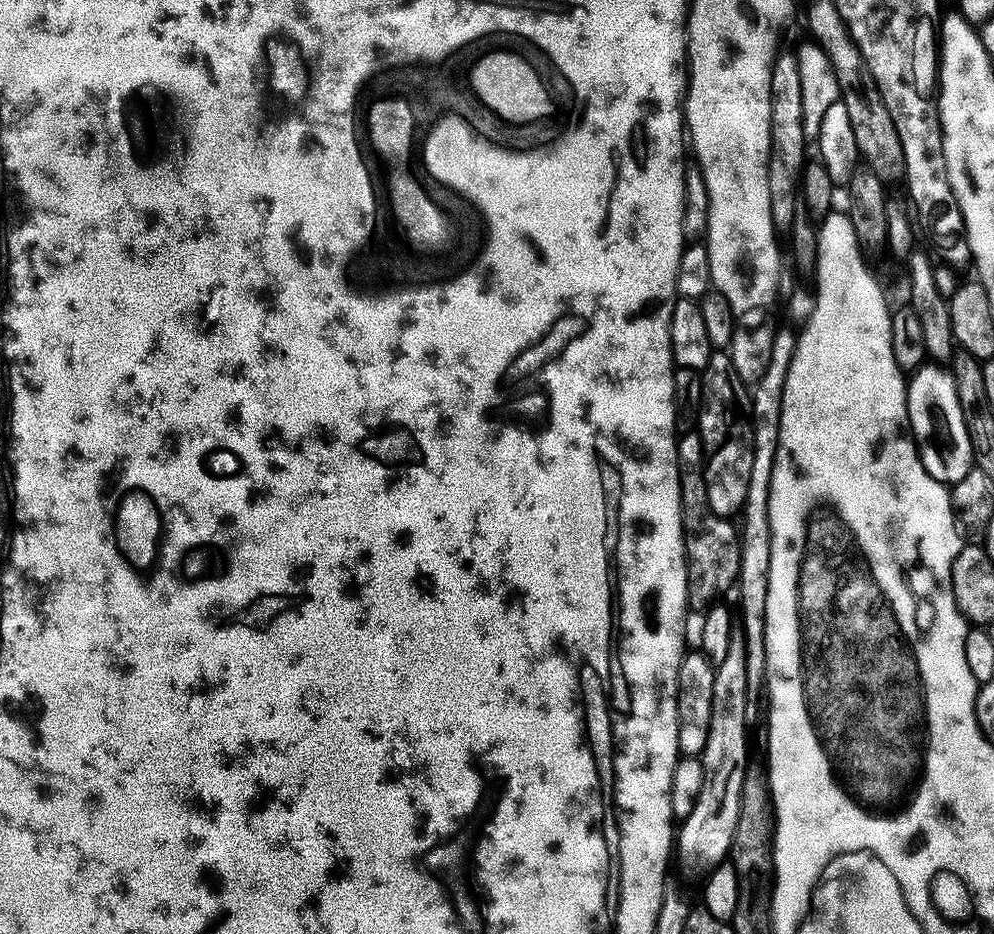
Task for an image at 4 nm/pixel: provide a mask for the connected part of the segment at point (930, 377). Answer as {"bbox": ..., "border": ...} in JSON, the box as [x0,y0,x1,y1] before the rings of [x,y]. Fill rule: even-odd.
{"bbox":[907,362,974,486],"border":[[[928,362],[915,369],[907,381],[908,426],[916,449],[920,451],[926,474],[946,486],[962,482],[974,466],[970,438],[966,434],[966,422],[962,418],[962,406],[958,406],[958,390],[947,367]]]}

